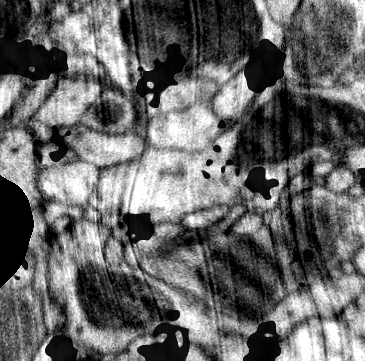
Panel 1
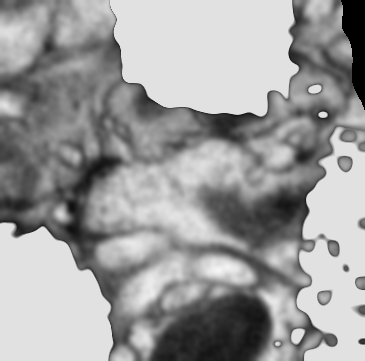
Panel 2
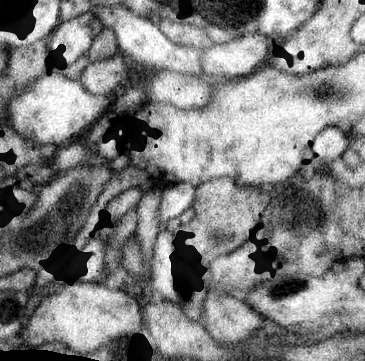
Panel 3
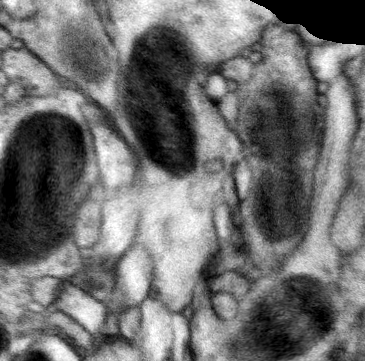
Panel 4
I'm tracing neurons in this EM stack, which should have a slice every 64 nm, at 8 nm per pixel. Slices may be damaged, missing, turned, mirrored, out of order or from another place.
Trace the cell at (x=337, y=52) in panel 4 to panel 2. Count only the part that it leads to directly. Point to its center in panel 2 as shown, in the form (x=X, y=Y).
(x=319, y=3)

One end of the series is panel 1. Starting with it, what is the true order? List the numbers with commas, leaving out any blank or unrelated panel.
1, 4, 2, 3

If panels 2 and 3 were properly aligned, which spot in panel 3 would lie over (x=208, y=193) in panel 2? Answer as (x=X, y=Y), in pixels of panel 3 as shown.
(x=257, y=132)

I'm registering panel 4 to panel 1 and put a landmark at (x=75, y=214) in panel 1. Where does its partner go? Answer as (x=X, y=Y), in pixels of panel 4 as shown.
(x=184, y=335)

